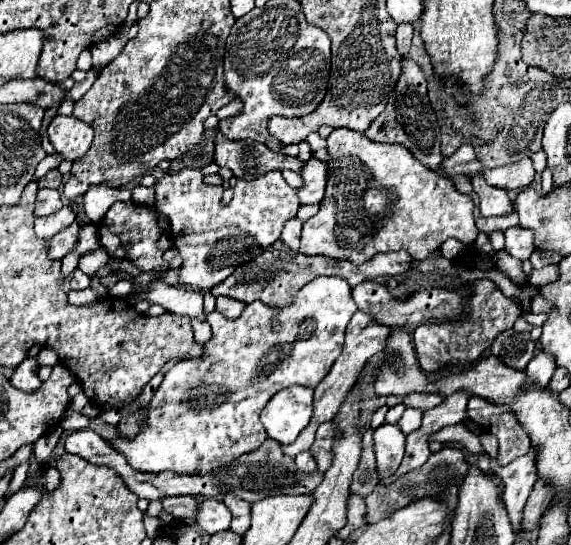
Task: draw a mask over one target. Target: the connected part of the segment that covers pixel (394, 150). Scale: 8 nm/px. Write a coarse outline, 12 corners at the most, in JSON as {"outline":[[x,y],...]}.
{"outline":[[339,127],[299,253],[361,265],[449,237],[471,195],[403,145]]}

